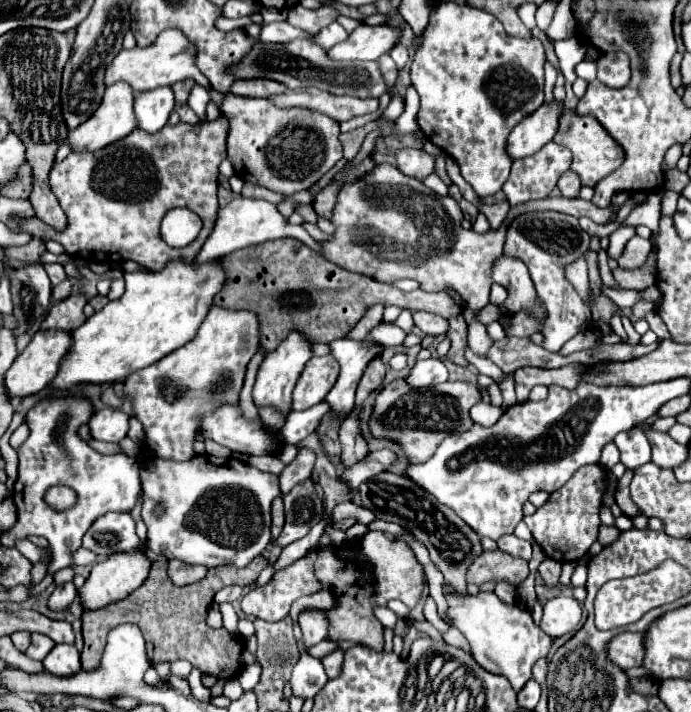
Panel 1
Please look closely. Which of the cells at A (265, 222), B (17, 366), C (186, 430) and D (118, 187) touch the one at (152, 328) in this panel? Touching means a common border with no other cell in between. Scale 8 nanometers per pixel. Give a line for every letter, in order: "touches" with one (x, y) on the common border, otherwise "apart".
A: touches (205, 262)
B: touches (60, 359)
C: touches (174, 349)
D: touches (168, 263)

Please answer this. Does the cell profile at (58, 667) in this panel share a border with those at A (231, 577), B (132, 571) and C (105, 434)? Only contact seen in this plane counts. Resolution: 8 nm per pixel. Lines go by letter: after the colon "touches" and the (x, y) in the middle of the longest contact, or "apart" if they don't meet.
A: touches (80, 660)
B: apart
C: apart

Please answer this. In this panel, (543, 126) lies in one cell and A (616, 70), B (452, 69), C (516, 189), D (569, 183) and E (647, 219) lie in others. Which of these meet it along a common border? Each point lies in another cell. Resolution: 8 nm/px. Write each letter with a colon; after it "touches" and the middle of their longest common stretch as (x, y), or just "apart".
A: apart
B: touches (514, 127)
C: touches (533, 153)
D: apart
E: apart

